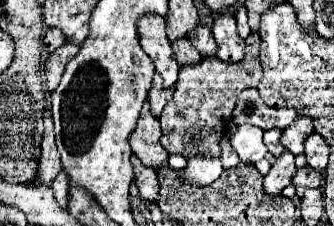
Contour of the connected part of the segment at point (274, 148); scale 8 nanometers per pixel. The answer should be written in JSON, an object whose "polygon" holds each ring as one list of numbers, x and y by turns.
{"polygon":[[280,129,264,131,264,145,268,147,268,151,270,151,274,157,280,157,280,153,284,151,284,147,282,147,282,143,280,143,280,137,282,137,282,131,280,131]]}

